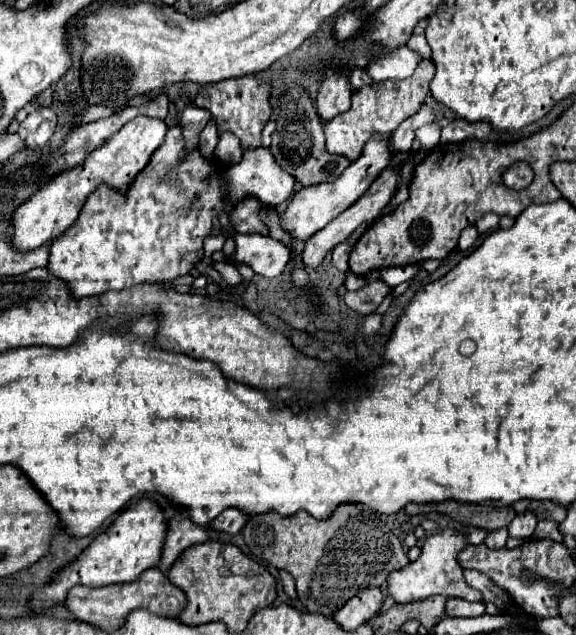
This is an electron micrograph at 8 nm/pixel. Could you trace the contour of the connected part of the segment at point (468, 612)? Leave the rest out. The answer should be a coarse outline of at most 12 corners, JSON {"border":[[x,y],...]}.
{"border":[[447,599],[445,613],[451,617],[479,617],[483,603]]}

